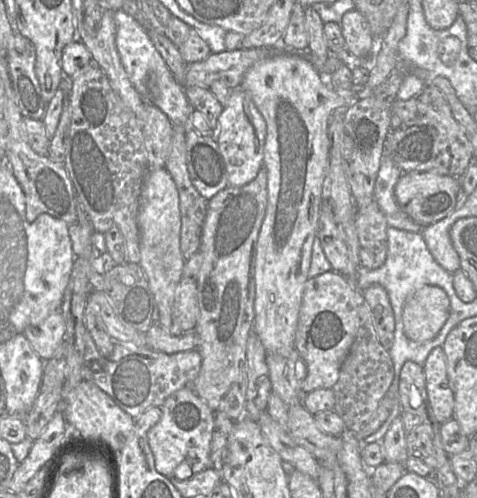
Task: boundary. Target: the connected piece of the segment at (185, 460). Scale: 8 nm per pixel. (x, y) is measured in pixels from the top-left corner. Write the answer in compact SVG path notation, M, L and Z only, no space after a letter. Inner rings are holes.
M185 386L165 399L160 406L161 417L148 431L147 438L154 456L154 465L157 472L163 476L185 480L211 467L210 452L213 433L213 410L197 396L191 386Z

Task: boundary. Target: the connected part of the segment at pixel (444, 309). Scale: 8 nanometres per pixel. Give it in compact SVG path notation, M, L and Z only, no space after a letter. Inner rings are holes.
M423 286L407 297L402 310L403 332L415 342L432 340L445 324L450 300L443 289Z

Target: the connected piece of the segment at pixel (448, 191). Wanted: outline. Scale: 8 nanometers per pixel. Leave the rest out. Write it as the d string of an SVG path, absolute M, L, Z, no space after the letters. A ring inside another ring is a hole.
M433 172L402 173L395 188L395 199L400 208L423 228L450 215L456 208L459 181L457 178Z

